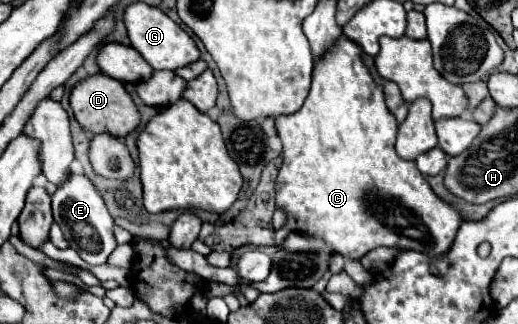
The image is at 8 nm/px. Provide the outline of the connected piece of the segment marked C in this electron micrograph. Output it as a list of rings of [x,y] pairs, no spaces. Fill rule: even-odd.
[[[342,36],[324,58],[314,62],[312,88],[304,106],[294,114],[276,118],[276,130],[284,146],[284,162],[276,178],[276,208],[286,212],[286,222],[276,232],[274,246],[280,246],[288,232],[297,230],[322,236],[344,258],[352,260],[362,258],[378,246],[416,250],[426,254],[430,260],[444,258],[466,218],[456,206],[434,194],[414,162],[402,160],[396,154],[394,142],[398,122],[386,108],[382,88],[374,84],[368,68],[360,60],[360,54],[362,50]]]

